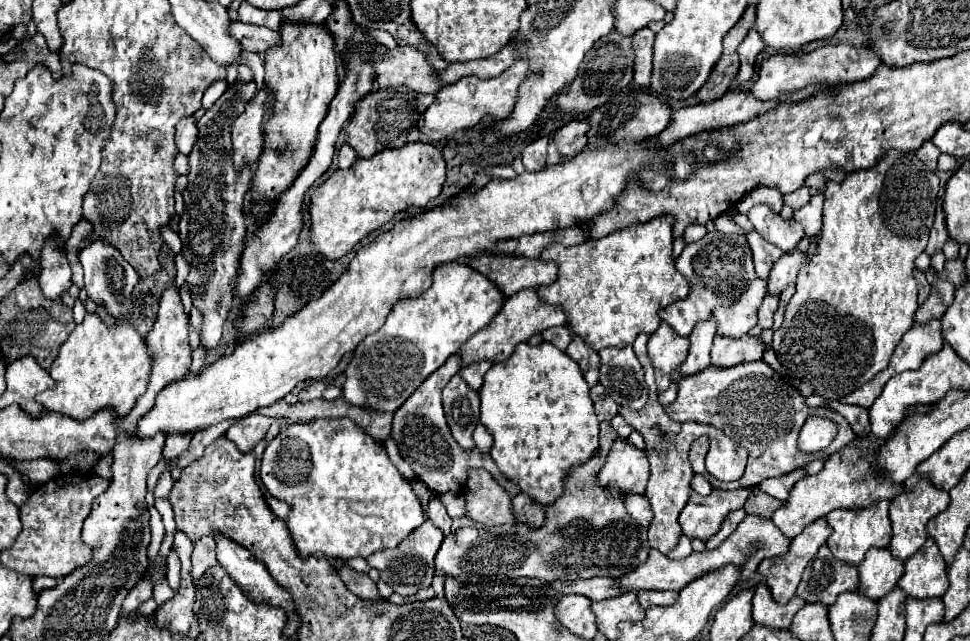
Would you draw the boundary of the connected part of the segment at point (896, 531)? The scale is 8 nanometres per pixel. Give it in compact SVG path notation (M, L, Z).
M911 475L905 483L903 483L903 491L901 495L897 495L891 503L889 503L889 519L893 525L893 537L889 543L889 551L893 557L905 561L909 559L925 541L927 541L927 531L925 525L931 517L935 517L937 513L945 511L949 505L949 493L941 491L937 487L933 487L925 477L921 475Z

